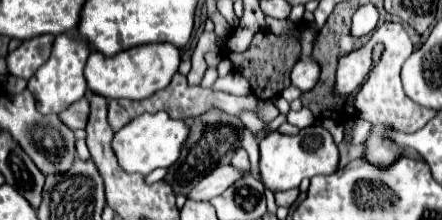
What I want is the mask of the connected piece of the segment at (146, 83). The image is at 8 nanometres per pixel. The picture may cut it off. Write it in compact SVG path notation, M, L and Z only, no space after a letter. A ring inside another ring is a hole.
M148 43L134 49L116 53L114 57L104 57L102 53L90 53L84 67L84 77L88 89L104 99L146 99L156 91L164 89L172 75L178 71L180 51L170 43Z

